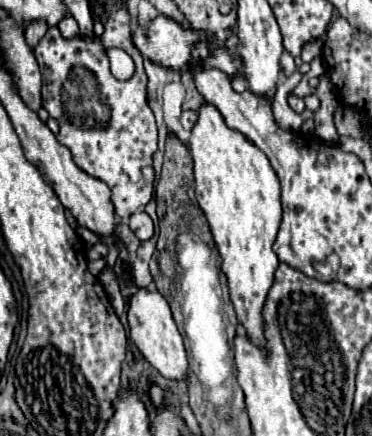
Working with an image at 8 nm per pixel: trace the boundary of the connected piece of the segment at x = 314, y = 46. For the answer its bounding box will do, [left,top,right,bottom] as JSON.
[301,39,323,63]

